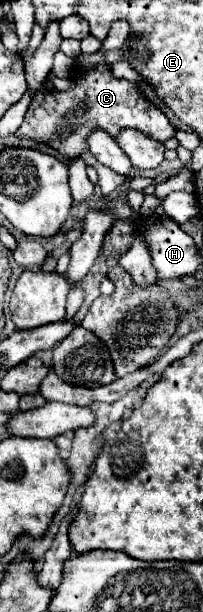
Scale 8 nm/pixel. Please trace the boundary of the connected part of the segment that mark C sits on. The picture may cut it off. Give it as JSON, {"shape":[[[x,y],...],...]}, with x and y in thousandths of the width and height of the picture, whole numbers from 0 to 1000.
{"shape":[[[374,98],[355,108],[345,131],[355,131],[355,141],[315,150],[187,147],[167,154],[148,176],[118,190],[118,199],[79,212],[89,225],[217,232],[345,261],[374,261],[404,248],[433,245],[424,229],[453,209],[512,209],[512,216],[532,216],[552,225],[571,225],[601,209],[690,212],[729,225],[778,229],[778,232],[857,225],[867,209],[837,203],[808,183],[768,176],[749,167],[729,167],[660,134],[562,127],[552,108],[473,105],[414,114],[394,101]]]}

